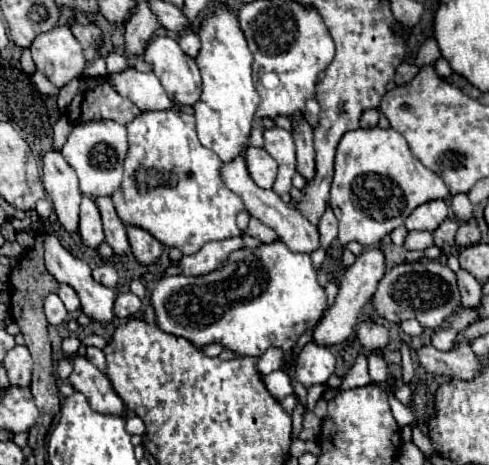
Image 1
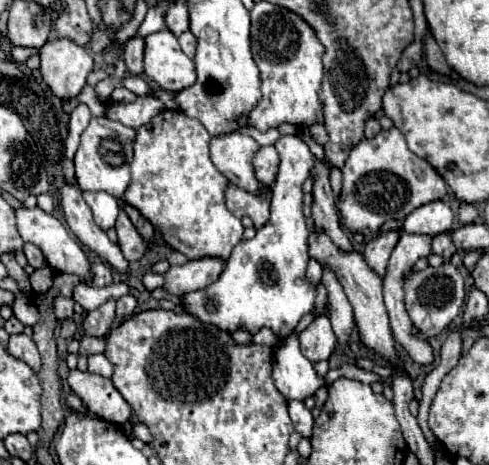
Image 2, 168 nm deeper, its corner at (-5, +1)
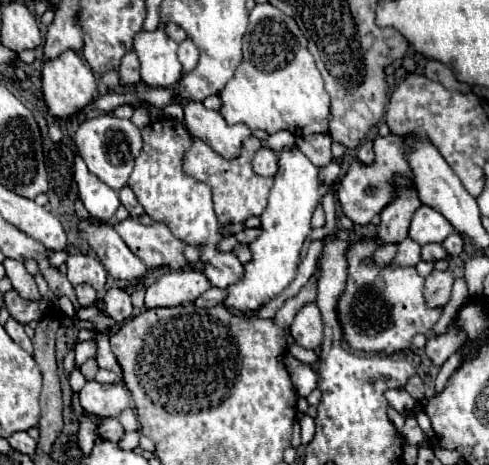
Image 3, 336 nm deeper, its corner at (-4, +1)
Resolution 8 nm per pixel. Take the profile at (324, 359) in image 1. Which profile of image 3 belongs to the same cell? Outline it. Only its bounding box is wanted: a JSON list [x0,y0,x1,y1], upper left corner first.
[292,303,322,349]

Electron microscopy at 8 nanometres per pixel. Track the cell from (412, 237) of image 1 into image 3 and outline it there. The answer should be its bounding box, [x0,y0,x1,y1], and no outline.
[392,237,420,265]

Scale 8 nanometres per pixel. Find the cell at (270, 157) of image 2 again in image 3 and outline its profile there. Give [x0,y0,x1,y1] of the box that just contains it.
[252,147,278,175]

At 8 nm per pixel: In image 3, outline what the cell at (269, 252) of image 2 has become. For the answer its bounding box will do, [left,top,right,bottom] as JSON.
[226,151,322,311]

